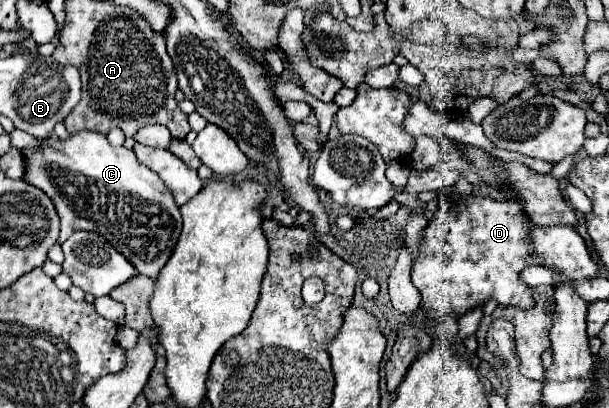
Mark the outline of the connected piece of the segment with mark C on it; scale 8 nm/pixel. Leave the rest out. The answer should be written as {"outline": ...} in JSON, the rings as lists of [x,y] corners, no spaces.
{"outline":[[[76,131],[66,139],[48,137],[42,141],[38,149],[22,149],[26,171],[24,181],[42,189],[54,203],[60,215],[60,243],[68,239],[74,231],[94,231],[102,235],[110,245],[114,245],[134,267],[138,273],[156,279],[160,269],[172,255],[172,249],[180,237],[182,219],[180,209],[172,199],[172,193],[166,189],[162,179],[154,175],[148,167],[138,163],[134,151],[126,147],[114,147],[108,143],[104,133],[98,131]]]}

